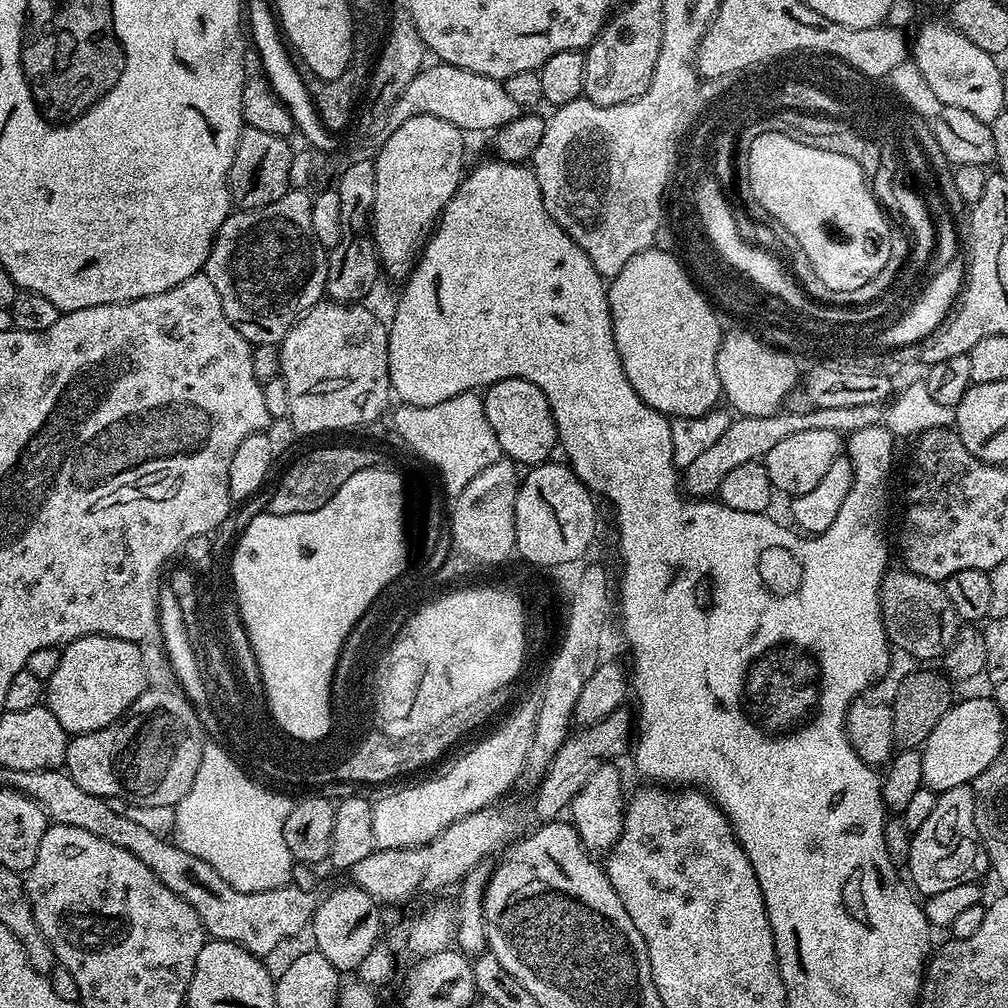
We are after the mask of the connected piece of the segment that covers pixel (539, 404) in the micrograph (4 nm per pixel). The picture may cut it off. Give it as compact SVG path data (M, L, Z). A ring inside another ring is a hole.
M506 378L492 384L483 393L482 407L484 420L490 422L490 430L494 430L496 447L507 459L520 466L535 466L545 463L551 457L548 455L552 447L555 449L558 444L556 417L546 394L542 394L534 382Z

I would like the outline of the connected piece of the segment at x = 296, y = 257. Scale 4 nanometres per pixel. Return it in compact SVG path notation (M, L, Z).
M290 190L278 198L278 202L270 202L270 206L249 212L229 211L222 226L216 231L216 239L212 241L212 249L203 271L210 282L214 282L218 298L222 298L222 310L226 310L226 318L230 318L238 334L242 334L242 338L253 346L279 345L300 318L325 299L329 253L318 242L318 238L314 238L314 222L310 222L313 199L308 194L304 190Z

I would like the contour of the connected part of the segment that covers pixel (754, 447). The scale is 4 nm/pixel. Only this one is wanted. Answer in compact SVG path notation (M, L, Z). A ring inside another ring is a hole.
M879 403L858 406L826 406L816 407L810 413L777 410L771 416L742 416L729 419L726 430L718 437L714 446L707 447L703 454L698 454L694 462L690 462L682 472L682 484L687 495L692 498L708 498L719 493L722 478L734 470L734 466L742 466L742 462L759 461L768 455L786 434L798 430L834 430L841 434L851 434L862 428L874 428L881 423L882 408Z

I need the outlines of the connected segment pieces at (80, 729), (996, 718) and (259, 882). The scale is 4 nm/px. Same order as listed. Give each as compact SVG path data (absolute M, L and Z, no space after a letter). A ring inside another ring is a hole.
M83 636L63 645L58 670L54 670L52 677L46 681L46 707L54 714L64 732L72 736L81 736L116 723L148 687L142 647L137 641L109 636Z
M987 695L972 696L951 705L942 714L938 726L930 730L919 749L922 762L921 781L923 787L934 793L954 790L954 786L971 785L982 770L991 762L1005 743L1005 717L1001 716L996 704Z
M205 743L198 774L194 774L190 790L175 805L175 843L186 854L214 866L234 890L247 893L283 888L292 879L291 867L284 868L286 803L278 793L255 784L243 772L236 756L220 744Z

